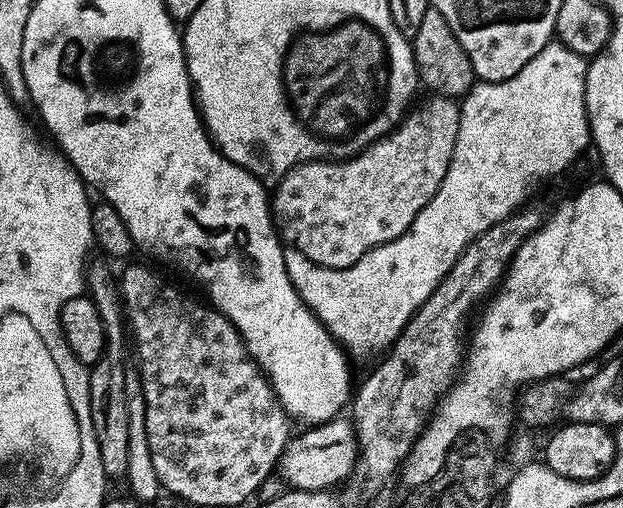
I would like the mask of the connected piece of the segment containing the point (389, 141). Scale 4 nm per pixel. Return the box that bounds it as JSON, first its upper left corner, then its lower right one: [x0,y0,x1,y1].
[271,94,461,268]

